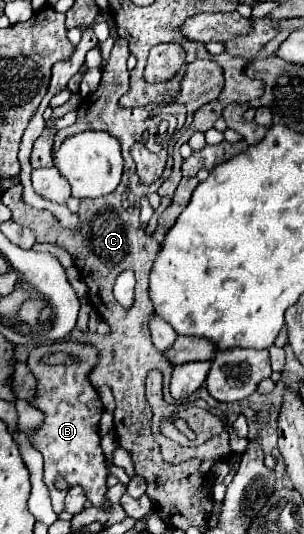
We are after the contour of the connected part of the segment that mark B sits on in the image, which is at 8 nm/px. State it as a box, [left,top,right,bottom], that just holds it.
[29,341,107,513]

